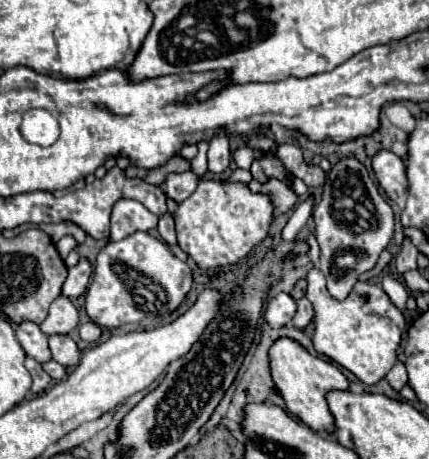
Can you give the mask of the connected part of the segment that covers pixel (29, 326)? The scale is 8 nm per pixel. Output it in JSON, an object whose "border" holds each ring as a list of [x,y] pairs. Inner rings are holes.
{"border":[[[22,322],[16,328],[16,338],[24,352],[34,358],[36,362],[44,364],[50,360],[50,348],[48,348],[48,336],[40,330],[38,324],[34,322]]]}

